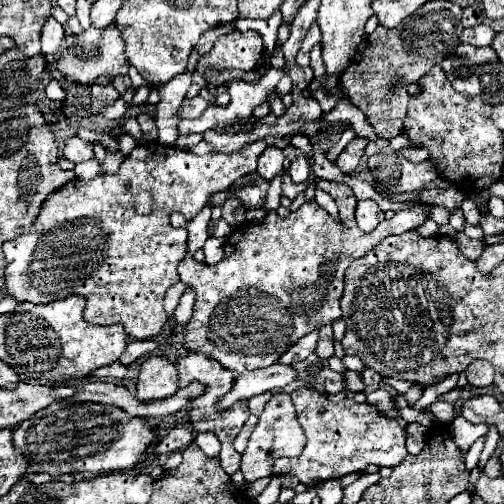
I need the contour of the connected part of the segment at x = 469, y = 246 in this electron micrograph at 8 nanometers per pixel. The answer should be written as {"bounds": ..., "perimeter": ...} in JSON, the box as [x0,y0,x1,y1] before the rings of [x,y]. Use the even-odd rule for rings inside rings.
{"bounds":[458,236,484,260],"perimeter":[[[458,236],[458,246],[460,246],[462,254],[472,258],[472,260],[476,260],[484,250],[484,242],[482,240],[472,240],[468,236]]]}

